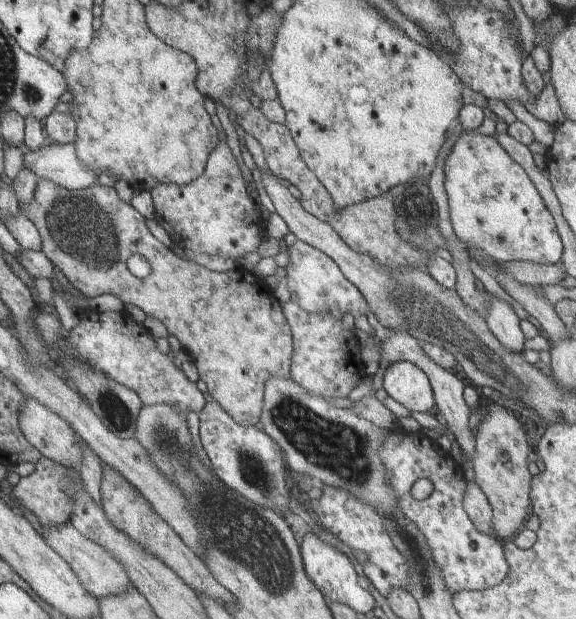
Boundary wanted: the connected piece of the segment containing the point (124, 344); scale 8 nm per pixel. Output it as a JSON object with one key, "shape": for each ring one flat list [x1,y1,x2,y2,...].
{"shape":[[88,310,71,329,69,349,79,361,92,364,110,379,135,390,142,404,177,405,183,411,199,414,206,405,196,383,190,381,169,355,157,349,156,338,143,325,136,323,128,311,99,312]]}

